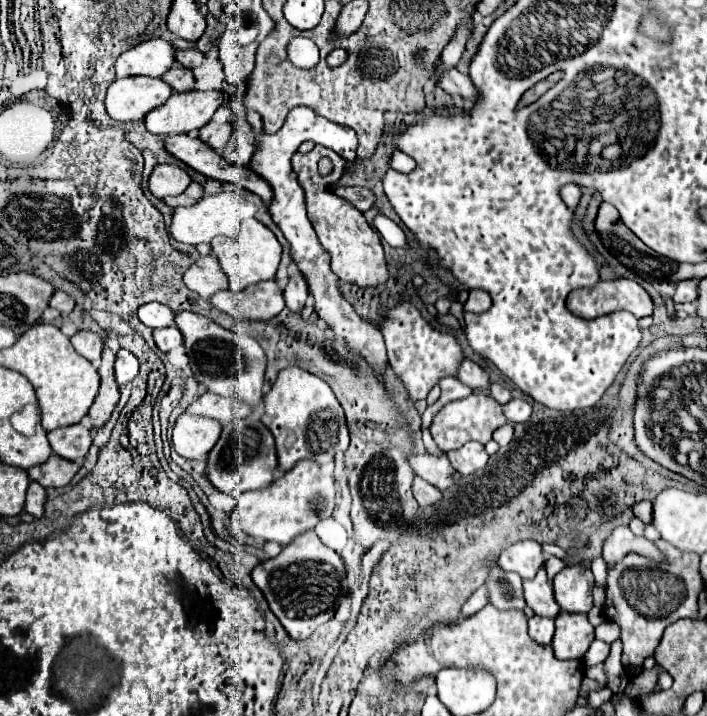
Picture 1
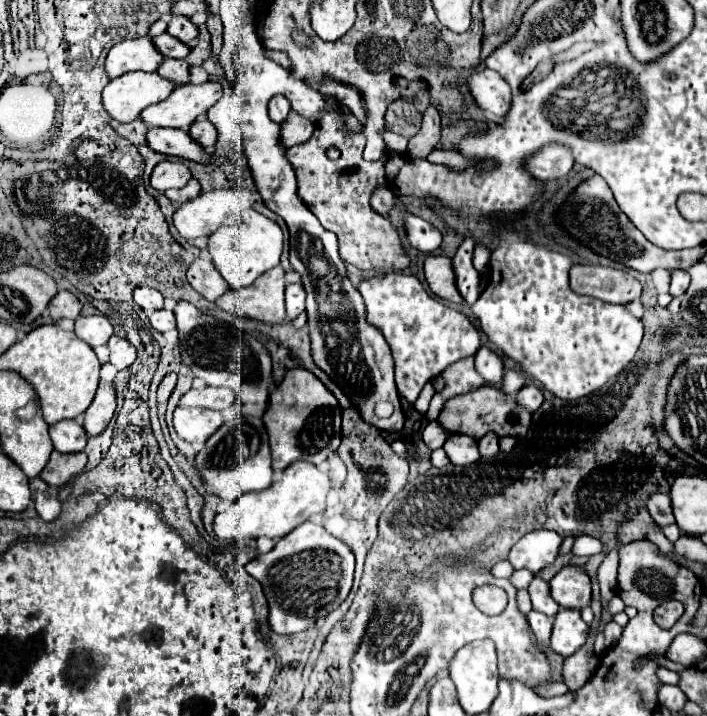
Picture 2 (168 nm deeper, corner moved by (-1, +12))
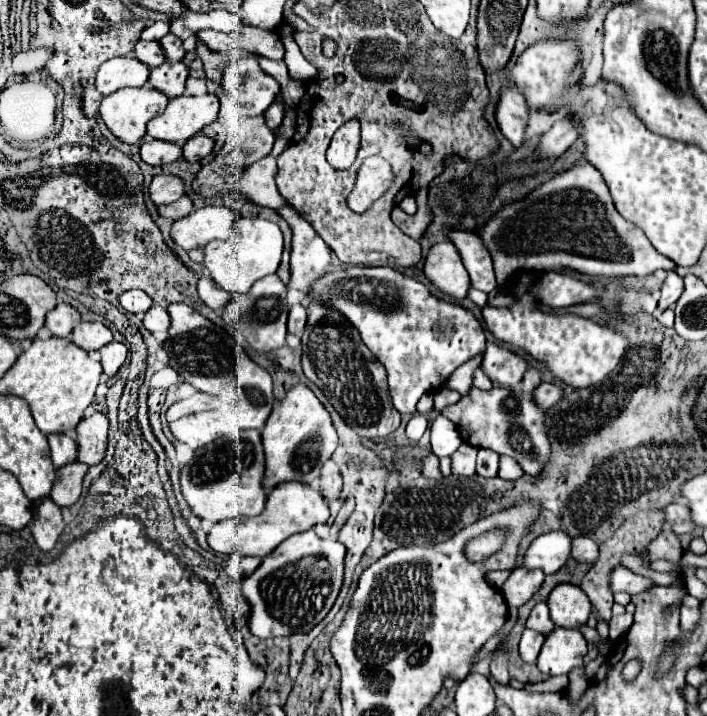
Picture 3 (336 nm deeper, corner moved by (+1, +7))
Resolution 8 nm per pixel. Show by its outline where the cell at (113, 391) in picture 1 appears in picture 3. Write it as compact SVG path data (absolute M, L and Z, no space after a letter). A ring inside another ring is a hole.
M94 413L84 417L78 427L78 461L86 465L98 465L108 449L108 419L102 413Z

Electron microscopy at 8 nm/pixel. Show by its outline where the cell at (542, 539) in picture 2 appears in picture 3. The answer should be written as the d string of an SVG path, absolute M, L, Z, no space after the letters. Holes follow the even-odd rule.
M550 531L540 535L528 547L524 565L526 567L540 567L544 573L556 573L570 557L572 539L566 531Z

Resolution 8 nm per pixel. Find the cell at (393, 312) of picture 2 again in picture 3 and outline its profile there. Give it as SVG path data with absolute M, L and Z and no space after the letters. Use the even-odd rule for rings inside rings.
M332 267L320 277L320 281L310 285L310 297L322 305L328 305L330 309L338 309L338 313L342 313L358 329L364 345L368 345L374 357L386 367L390 395L400 413L416 413L418 399L424 393L440 389L462 363L480 353L480 343L486 343L484 329L472 311L456 303L436 299L424 283L404 275L394 267Z

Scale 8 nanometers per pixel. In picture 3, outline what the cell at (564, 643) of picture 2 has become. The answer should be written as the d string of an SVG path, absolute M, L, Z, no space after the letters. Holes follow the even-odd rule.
M558 627L546 635L546 641L538 655L538 669L550 677L568 675L572 669L584 665L586 653L586 639L578 629Z

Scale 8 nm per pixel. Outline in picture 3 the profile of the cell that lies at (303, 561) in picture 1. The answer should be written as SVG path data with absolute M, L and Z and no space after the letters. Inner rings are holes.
M314 531L298 533L278 545L250 577L242 579L242 595L250 603L250 633L260 639L272 639L308 633L318 625L334 605L342 587L344 555L346 549L340 541L320 539Z

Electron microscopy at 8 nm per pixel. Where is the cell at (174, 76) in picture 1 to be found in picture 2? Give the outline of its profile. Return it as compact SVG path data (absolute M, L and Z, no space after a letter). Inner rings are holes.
M166 58L156 72L160 72L162 78L166 78L174 84L188 84L190 82L190 66L186 60Z

